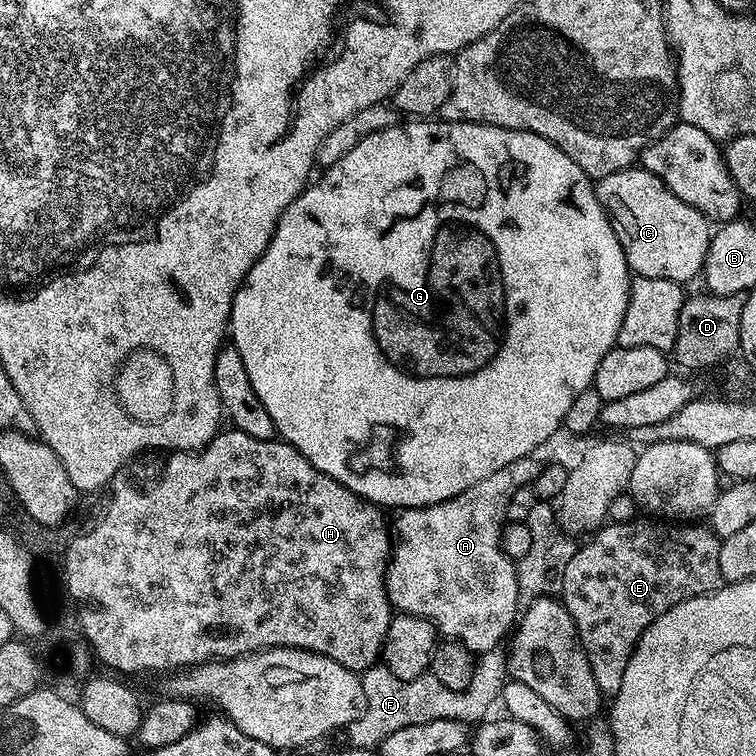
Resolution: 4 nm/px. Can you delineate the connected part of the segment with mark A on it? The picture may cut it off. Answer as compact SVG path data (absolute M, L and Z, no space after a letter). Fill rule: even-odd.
M535 455L518 458L518 462L494 470L490 478L482 478L482 482L470 486L470 490L462 490L462 494L446 502L405 508L397 515L400 517L396 524L394 520L394 543L388 572L384 575L384 589L397 613L429 620L441 637L456 641L473 654L493 651L499 645L496 643L513 631L522 593L516 577L516 564L500 545L500 530L508 520L506 506L510 506L510 498L538 478L542 464L536 459Z

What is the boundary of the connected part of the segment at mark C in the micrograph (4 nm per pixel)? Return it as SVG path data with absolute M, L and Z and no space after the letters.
M642 166L623 168L595 181L596 197L612 223L629 269L636 276L692 280L704 271L710 221L694 206L682 202L654 174Z

